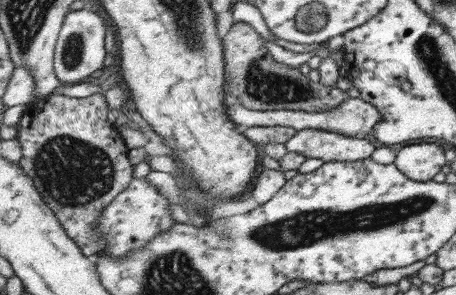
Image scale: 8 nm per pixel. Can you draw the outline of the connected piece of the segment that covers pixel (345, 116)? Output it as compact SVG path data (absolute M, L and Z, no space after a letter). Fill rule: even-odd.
M226 92L226 108L230 118L239 125L251 127L275 127L287 126L295 130L316 129L330 132L337 132L347 137L360 137L372 131L372 127L381 119L380 113L361 98L345 98L339 105L322 112L293 111L288 109L278 109L275 111L255 111L247 109L239 100L234 99Z

